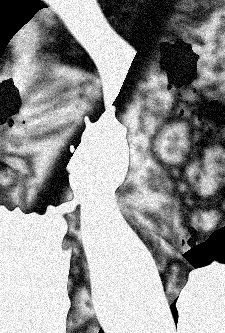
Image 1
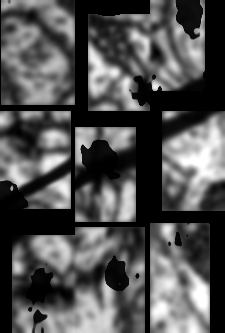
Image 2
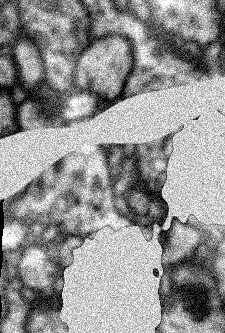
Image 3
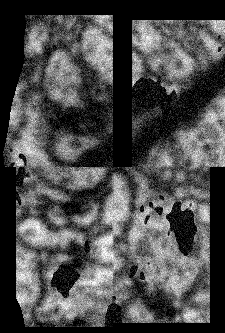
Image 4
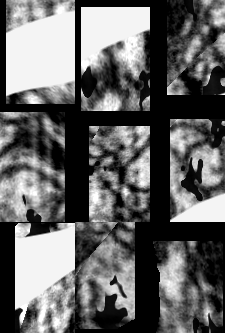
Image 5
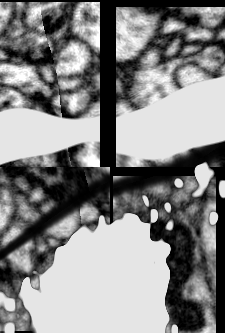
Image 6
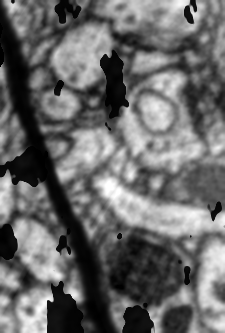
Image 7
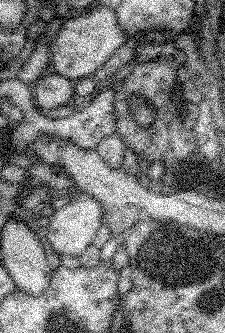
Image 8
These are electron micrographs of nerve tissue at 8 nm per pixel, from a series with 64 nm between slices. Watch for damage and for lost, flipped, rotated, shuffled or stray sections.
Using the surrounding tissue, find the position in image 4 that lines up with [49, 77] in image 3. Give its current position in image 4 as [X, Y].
[73, 223]

